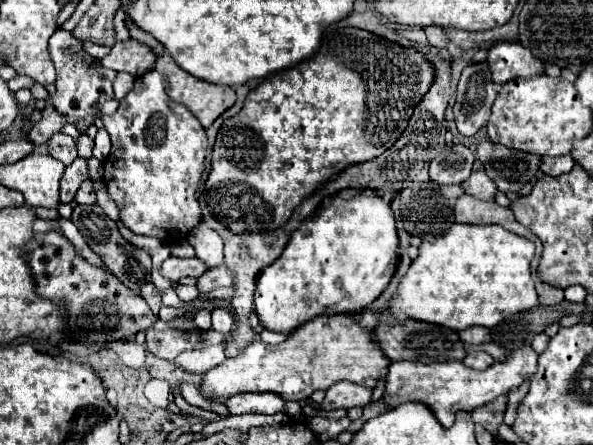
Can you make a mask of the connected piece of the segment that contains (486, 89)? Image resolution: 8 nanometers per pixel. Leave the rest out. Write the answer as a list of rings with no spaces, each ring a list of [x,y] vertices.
[[[469,63],[459,79],[457,103],[453,107],[459,133],[475,135],[487,121],[497,97],[487,63]]]

